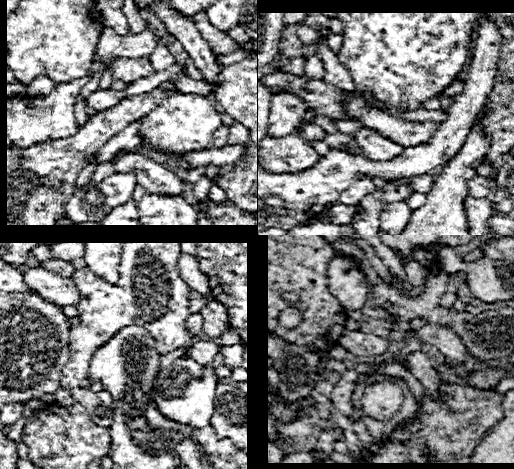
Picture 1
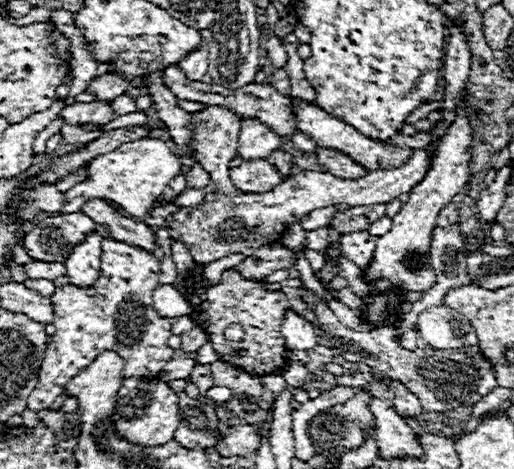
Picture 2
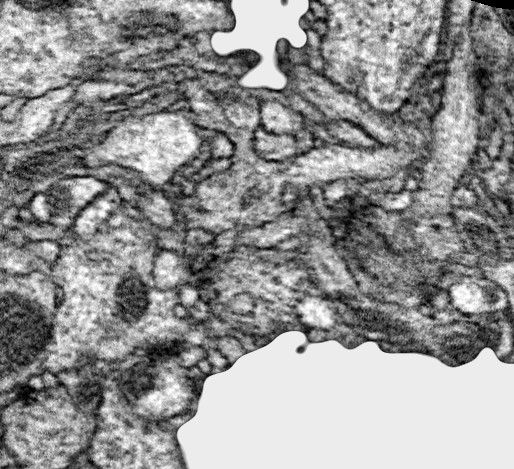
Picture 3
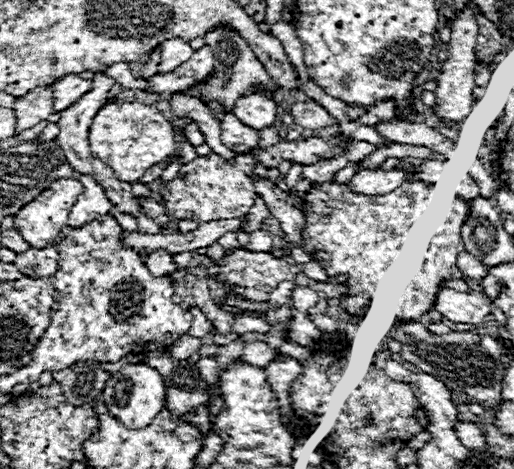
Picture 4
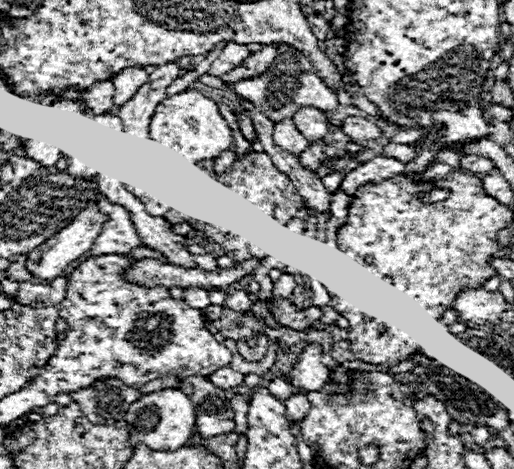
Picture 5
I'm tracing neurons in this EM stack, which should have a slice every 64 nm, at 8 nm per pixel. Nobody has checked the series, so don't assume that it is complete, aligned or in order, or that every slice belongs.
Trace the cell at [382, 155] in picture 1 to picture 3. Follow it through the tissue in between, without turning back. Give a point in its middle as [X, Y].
[353, 136]

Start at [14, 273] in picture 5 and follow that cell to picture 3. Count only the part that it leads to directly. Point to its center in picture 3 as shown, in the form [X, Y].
[34, 232]

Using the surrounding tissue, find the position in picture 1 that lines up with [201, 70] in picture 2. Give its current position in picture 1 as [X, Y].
[232, 26]

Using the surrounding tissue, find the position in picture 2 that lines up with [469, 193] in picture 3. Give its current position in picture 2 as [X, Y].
[455, 213]

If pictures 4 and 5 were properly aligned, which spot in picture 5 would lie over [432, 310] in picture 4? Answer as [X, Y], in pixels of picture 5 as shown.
[448, 304]

